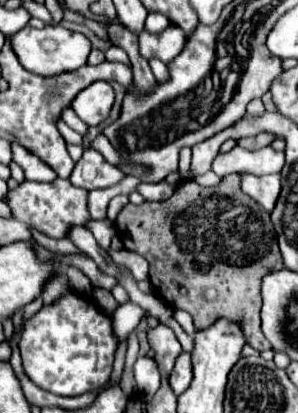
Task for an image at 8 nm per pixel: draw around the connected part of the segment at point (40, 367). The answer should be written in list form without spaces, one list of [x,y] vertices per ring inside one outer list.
[[[70,291],[32,315],[24,323],[22,339],[18,343],[24,373],[30,381],[40,389],[62,397],[82,395],[90,389],[102,387],[110,379],[116,345],[118,337],[110,317],[98,313],[90,301],[84,301],[84,297]]]

